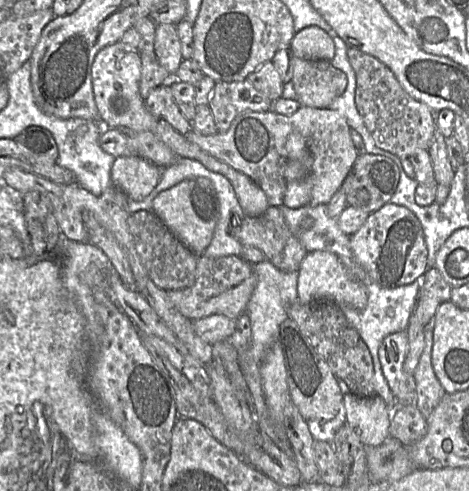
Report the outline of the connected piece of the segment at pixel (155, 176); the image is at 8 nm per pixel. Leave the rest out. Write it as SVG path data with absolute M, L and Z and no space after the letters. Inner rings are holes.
M139 156L114 159L110 178L112 186L123 191L128 199L141 201L156 187L162 169Z

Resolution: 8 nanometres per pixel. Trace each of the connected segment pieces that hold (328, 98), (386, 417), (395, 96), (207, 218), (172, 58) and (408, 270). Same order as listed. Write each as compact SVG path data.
M293 55L292 83L301 106L328 108L345 91L346 74L328 60L306 60Z
M348 391L344 404L347 423L365 446L378 446L390 437L392 412L381 396L361 397Z
M347 48L348 60L356 75L356 108L376 146L400 159L409 158L416 150L429 150L436 130L434 112L411 97L394 73L380 60L357 48Z
M196 177L161 191L152 201L152 212L186 247L201 255L212 241L219 219L219 202L211 181Z
M157 25L154 46L157 60L174 78L183 60L177 25Z
M387 203L369 214L358 231L350 235L350 247L370 279L383 287L397 287L420 280L428 270L428 251L419 219L404 206Z

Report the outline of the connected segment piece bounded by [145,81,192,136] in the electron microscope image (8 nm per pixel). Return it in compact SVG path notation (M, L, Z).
M168 81L154 88L145 99L146 109L155 117L169 123L178 133L186 135L192 130L192 122L180 112Z

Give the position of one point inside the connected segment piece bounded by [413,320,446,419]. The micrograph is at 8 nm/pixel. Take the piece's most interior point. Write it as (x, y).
(429, 392)

